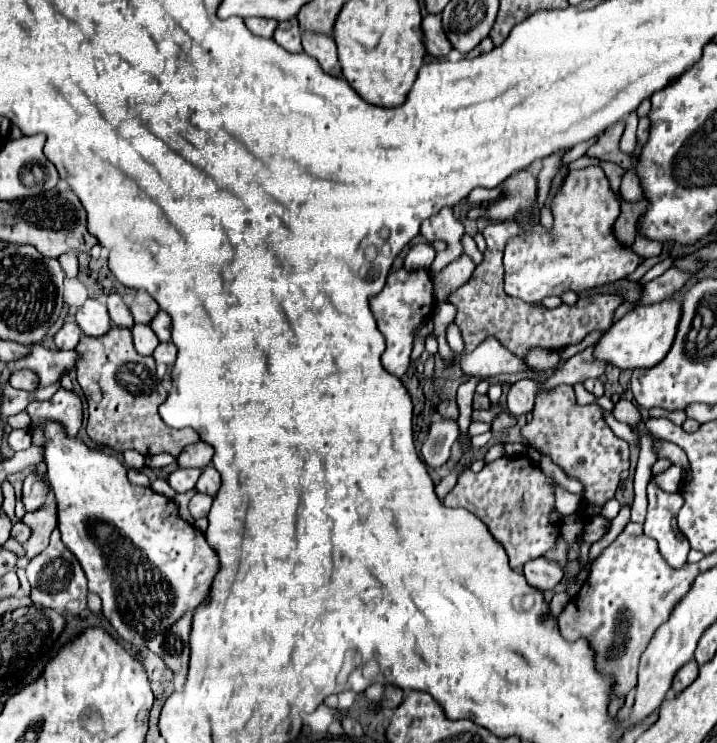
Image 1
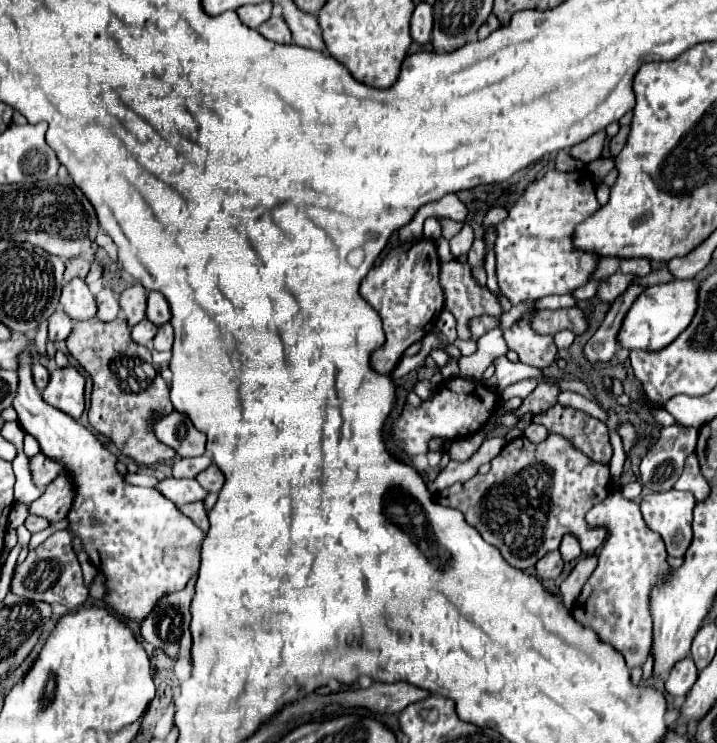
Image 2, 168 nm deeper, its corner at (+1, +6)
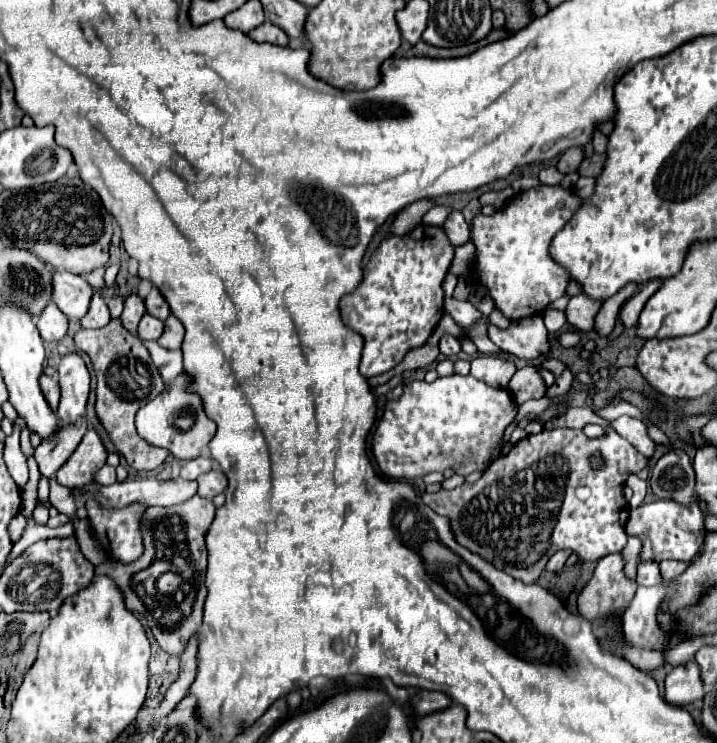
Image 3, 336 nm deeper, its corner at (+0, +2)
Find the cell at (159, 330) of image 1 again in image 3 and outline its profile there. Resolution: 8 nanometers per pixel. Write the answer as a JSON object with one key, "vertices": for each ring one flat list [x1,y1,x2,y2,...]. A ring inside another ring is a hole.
{"vertices":[[151,289,149,291,149,295,145,297,145,307,147,307,147,313,151,313,153,317,157,317,157,319,161,319,161,321,165,321,169,315,171,315,171,309,169,309,169,305,167,305,167,301,165,301,165,297,159,293,159,289]]}

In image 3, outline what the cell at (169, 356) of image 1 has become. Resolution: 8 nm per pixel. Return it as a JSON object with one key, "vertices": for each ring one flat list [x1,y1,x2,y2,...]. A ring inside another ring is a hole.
{"vertices":[[169,317,169,319,165,319,165,331,159,337,159,345,165,349,177,349,183,343,183,333,185,333,185,329,183,329,181,321,177,321,177,317]]}

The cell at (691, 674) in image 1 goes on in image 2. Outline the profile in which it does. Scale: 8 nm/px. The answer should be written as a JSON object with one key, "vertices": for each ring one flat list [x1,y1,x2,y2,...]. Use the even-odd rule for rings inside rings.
{"vertices":[[686,657,686,659,678,661,678,663,672,667,672,671,670,671,668,679,666,679,666,691,668,691,670,695,680,695,680,697,684,697,684,695,688,693,688,689,694,685,696,677,698,677,696,665,694,665,692,657]]}

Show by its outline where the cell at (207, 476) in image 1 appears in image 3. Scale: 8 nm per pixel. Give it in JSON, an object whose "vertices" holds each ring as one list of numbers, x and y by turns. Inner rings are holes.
{"vertices":[[211,469,209,473,203,473,197,481,199,481,197,493,205,499,213,499,215,495,219,495,227,489,227,477,221,469]]}

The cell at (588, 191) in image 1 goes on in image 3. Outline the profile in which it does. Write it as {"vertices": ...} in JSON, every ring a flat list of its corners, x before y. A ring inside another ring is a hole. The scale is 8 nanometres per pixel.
{"vertices":[[541,185,517,193,505,209,499,209,489,217,483,213,473,217,469,225,471,241,475,245,473,281,489,293,495,307,509,321,541,313,551,301,565,295,569,273,551,259,549,243,573,217,579,205,581,199,573,191,559,185]]}

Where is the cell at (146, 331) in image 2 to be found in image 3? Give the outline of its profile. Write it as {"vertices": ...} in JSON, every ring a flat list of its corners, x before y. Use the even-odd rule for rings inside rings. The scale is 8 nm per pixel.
{"vertices":[[145,313,141,323,139,323,139,337,149,341,149,339,159,339,161,333,163,333,163,321,159,321,153,315]]}

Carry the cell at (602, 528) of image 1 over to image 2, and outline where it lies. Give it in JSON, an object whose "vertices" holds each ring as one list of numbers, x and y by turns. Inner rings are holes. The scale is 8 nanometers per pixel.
{"vertices":[[550,433,544,443,530,443,526,437,518,437,504,445,504,449,492,459,492,469,486,475,474,475,464,483,454,483,452,487,438,493,438,503,460,509,466,521,484,537,486,543,500,549,502,557,516,569,534,567,540,557,560,547,566,533,578,537,584,555,594,553,606,539,606,531,586,523,586,513,600,503,610,489,610,473,606,465,594,463,584,453,576,451,564,437]]}

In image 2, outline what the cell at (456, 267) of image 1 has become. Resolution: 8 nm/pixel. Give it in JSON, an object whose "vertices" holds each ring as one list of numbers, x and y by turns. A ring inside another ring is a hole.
{"vertices":[[466,223,464,229,456,237,450,239,450,251,452,251,454,259,466,255,470,251,470,247,472,247,472,241,474,241,474,233,472,233,472,227]]}

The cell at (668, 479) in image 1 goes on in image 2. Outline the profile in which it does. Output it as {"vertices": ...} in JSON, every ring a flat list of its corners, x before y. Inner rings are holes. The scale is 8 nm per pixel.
{"vertices":[[674,423,660,431,660,439,640,463,640,483,648,491,670,491,678,481,684,459,694,451,696,427]]}

